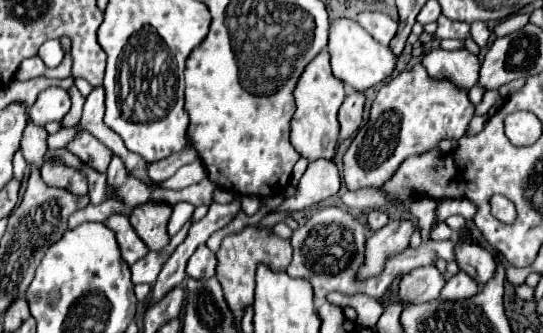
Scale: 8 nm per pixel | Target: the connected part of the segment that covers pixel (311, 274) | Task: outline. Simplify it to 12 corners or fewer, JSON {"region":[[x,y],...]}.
{"region":[[327,206],[293,232],[287,274],[329,292],[379,298],[433,258],[455,258],[453,240],[431,240],[357,280],[369,224]]}

